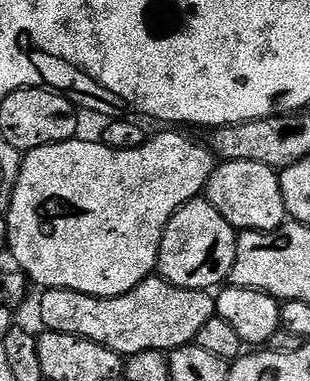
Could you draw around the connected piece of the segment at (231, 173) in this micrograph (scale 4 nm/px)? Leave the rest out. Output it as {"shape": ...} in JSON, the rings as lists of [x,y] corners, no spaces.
{"shape":[[[223,160],[215,167],[214,173],[208,178],[204,199],[225,218],[239,233],[274,232],[287,223],[284,194],[279,173],[268,166],[260,166],[260,162],[232,162]]]}

